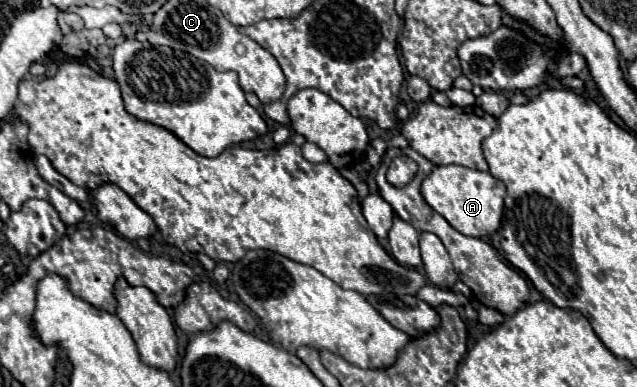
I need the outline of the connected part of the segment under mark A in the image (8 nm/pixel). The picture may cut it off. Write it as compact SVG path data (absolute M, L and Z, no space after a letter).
M462 165L434 167L434 171L422 181L420 191L426 203L436 213L440 213L456 231L468 237L484 239L484 237L490 237L500 227L506 187L490 173L482 173L478 169L468 169Z

